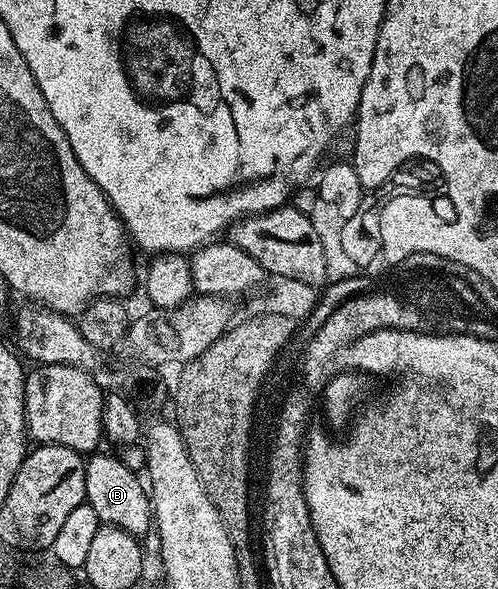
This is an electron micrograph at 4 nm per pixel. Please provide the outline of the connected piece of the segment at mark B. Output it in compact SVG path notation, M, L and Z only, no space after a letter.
M92 454L87 457L85 501L98 514L101 525L113 524L115 528L126 530L131 536L144 538L149 535L154 524L152 515L152 497L145 481L121 462L119 455L100 456Z

